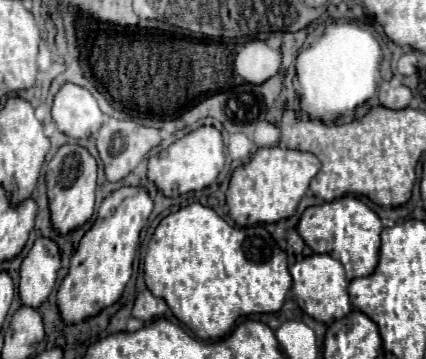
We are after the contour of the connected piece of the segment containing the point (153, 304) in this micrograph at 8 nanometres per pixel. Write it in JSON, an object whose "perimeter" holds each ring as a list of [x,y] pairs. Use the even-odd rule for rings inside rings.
{"perimeter":[[[142,290],[136,296],[132,316],[140,318],[140,320],[154,320],[154,318],[164,316],[166,310],[168,310],[168,306],[166,306],[166,302],[162,298],[154,296],[150,290]]]}

